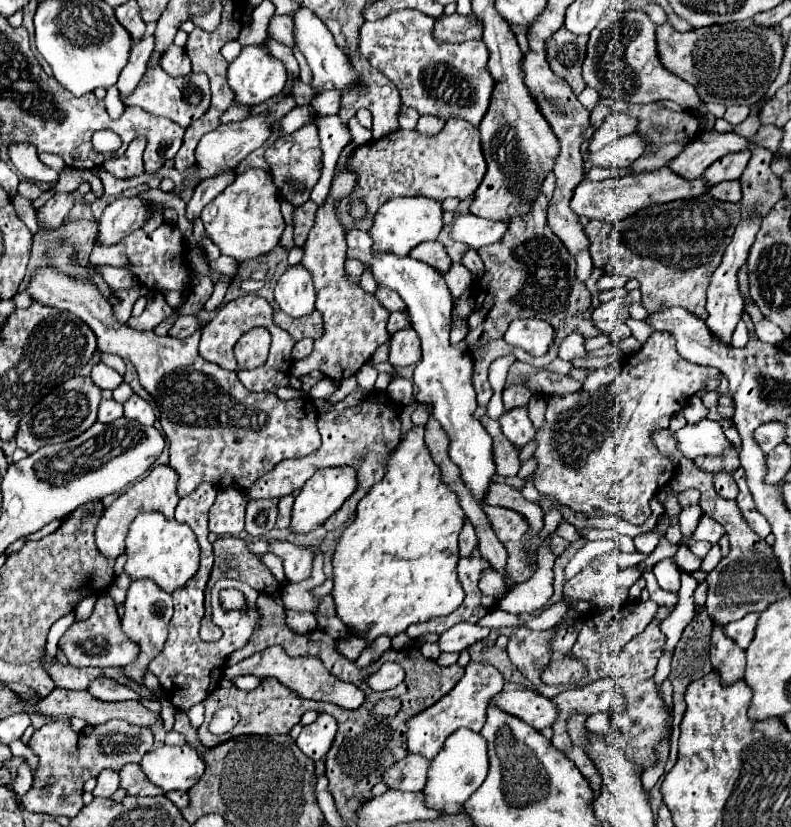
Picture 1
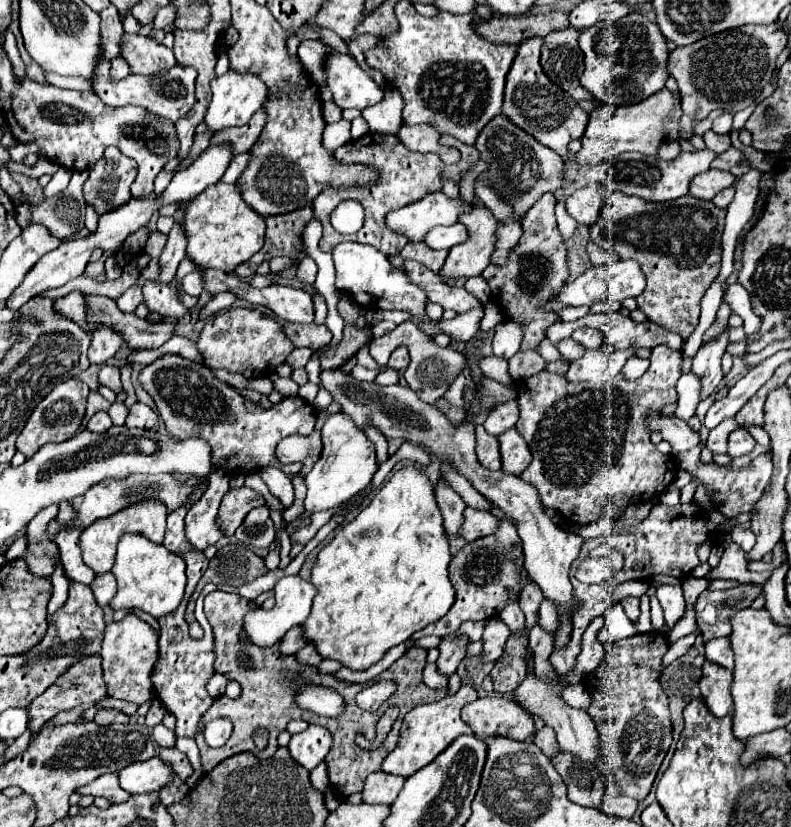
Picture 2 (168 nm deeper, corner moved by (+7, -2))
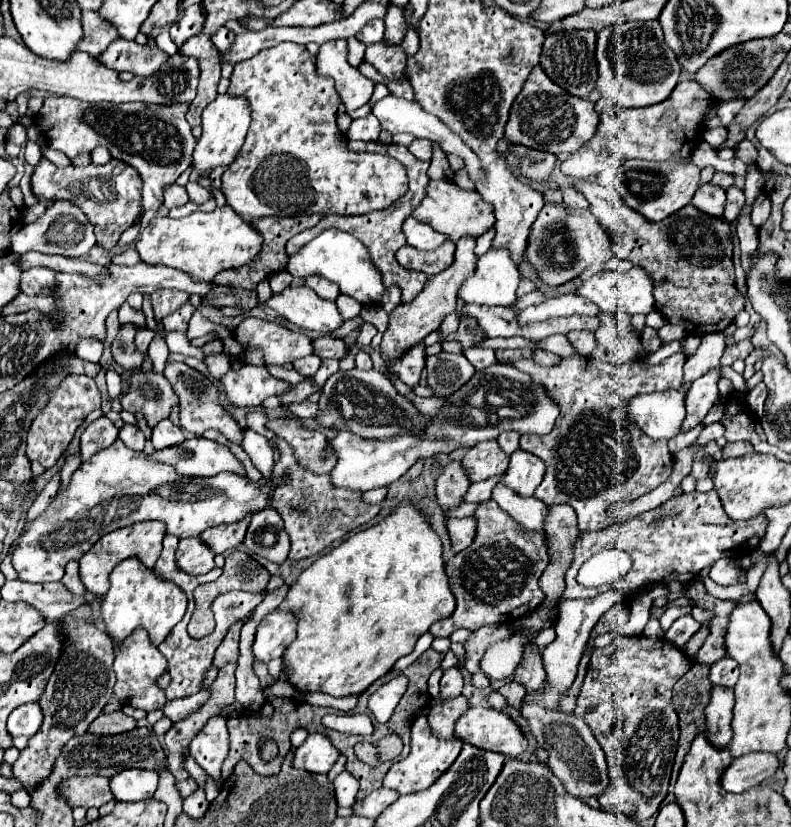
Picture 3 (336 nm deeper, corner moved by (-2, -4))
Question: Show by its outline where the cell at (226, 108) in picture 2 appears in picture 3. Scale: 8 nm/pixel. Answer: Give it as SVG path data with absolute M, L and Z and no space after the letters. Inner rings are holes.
M228 93L218 95L206 109L202 111L202 135L194 147L192 169L206 173L218 165L230 165L240 151L244 137L250 127L250 109L246 107L246 99L232 97Z

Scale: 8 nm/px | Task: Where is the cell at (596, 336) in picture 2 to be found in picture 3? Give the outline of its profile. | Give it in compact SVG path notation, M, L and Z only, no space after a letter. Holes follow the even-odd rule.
M570 331L570 333L566 333L566 337L572 343L572 347L584 357L588 357L596 347L594 335L590 331Z

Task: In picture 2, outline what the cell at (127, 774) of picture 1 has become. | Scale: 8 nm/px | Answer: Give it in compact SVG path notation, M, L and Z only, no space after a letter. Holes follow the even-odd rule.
M105 773L91 781L85 787L77 789L81 795L93 795L93 797L105 797L111 803L123 803L129 799L129 793L119 787L119 775L117 773Z

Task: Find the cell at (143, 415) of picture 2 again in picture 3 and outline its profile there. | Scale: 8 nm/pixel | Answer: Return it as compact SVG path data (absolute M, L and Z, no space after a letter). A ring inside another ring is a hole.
M160 421L160 425L156 425L152 429L152 445L156 447L156 451L168 449L172 445L180 445L184 441L186 441L186 437L184 437L182 429L172 425L172 421Z

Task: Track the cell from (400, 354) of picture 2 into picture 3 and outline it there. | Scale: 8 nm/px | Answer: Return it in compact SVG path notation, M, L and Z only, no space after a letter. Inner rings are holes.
M416 345L416 349L412 349L412 353L404 353L404 357L400 357L400 361L396 361L396 365L392 365L392 369L396 369L398 377L412 389L420 383L420 373L426 365L424 359L424 345Z

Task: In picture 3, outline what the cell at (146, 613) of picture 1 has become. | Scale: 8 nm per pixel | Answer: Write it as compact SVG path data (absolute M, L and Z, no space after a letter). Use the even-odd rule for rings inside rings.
M140 629L140 633L132 635L132 641L128 641L128 645L116 649L116 659L114 659L114 673L118 677L114 687L116 697L126 705L132 705L144 711L162 709L166 703L166 697L164 697L164 691L156 685L156 681L166 673L166 669L168 669L166 657L148 641L148 633Z

